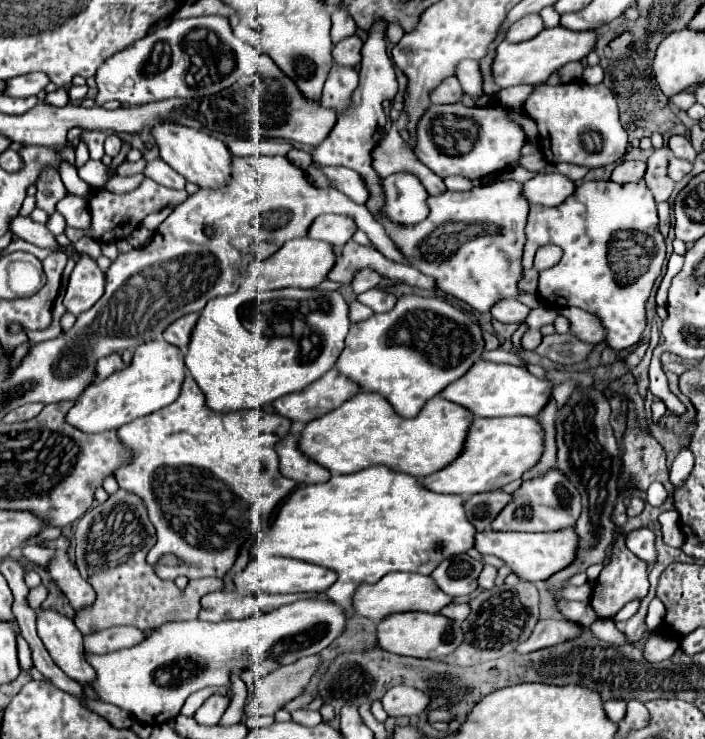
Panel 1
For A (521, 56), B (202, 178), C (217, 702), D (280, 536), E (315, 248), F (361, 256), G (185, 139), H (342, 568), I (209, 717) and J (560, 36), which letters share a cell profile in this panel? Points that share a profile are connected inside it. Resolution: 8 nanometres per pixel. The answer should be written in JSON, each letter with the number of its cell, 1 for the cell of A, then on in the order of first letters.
{"A":1,"B":2,"C":3,"D":4,"E":5,"F":6,"G":2,"H":4,"I":3,"J":1}

